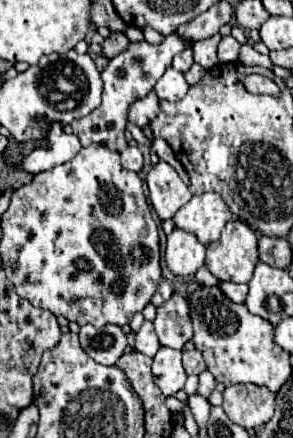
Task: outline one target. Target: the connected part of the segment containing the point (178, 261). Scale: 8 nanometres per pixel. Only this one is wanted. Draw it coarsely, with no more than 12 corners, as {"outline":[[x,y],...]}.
{"outline":[[175,228],[167,236],[165,262],[177,276],[205,264],[195,234]]}

